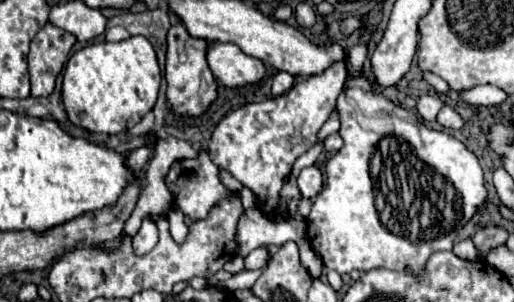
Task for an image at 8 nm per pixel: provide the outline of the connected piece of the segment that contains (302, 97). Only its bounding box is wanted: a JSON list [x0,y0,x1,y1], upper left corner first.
[208,63,346,215]

